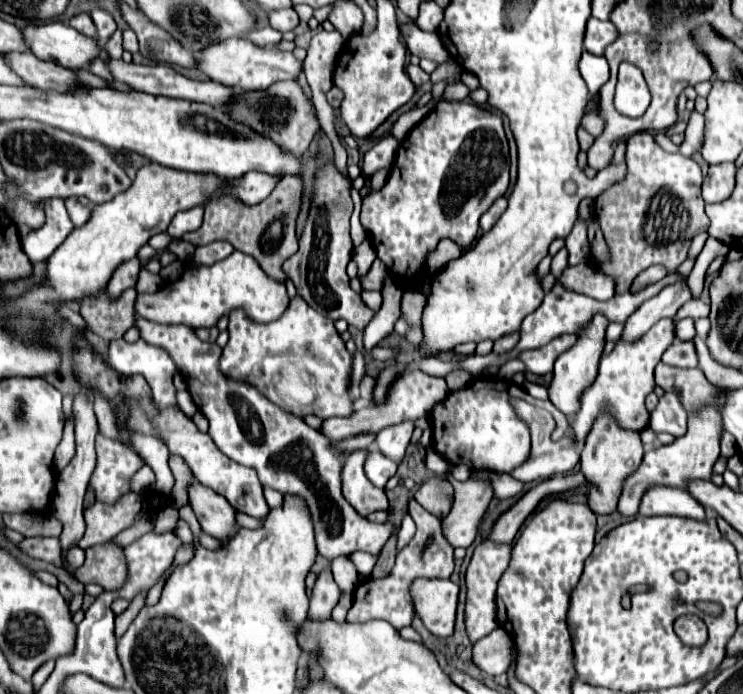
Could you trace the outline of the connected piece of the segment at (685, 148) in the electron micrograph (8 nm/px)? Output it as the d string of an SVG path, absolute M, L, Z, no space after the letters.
M693 112L687 124L687 130L685 130L685 142L679 146L683 156L693 156L695 152L701 150L703 128L705 128L705 118L699 112Z

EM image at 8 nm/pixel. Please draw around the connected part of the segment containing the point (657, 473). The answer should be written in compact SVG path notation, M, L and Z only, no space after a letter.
M703 408L701 412L693 414L689 420L689 430L685 436L675 438L673 444L659 446L655 450L645 452L643 462L635 474L631 474L625 482L623 494L619 498L619 512L623 516L637 516L641 496L653 486L673 486L687 490L691 480L709 480L711 468L719 458L719 438L721 438L721 416L713 408Z

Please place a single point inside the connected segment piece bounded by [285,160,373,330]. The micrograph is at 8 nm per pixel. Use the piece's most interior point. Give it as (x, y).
(318, 270)

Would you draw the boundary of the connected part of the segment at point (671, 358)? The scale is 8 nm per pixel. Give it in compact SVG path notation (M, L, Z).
M675 340L675 342L667 348L667 352L663 354L661 362L663 362L663 364L669 364L669 366L679 366L679 368L697 366L697 354L695 354L693 342Z

